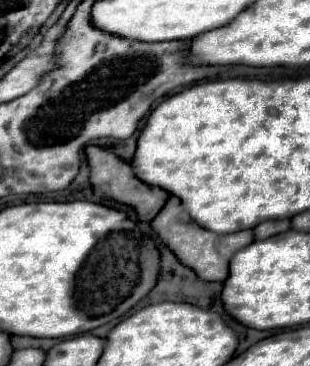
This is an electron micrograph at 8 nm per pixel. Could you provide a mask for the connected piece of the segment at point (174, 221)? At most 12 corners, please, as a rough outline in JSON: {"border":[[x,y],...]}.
{"border":[[176,196],[152,228],[206,282],[226,280],[252,230],[214,234],[188,220]]}

